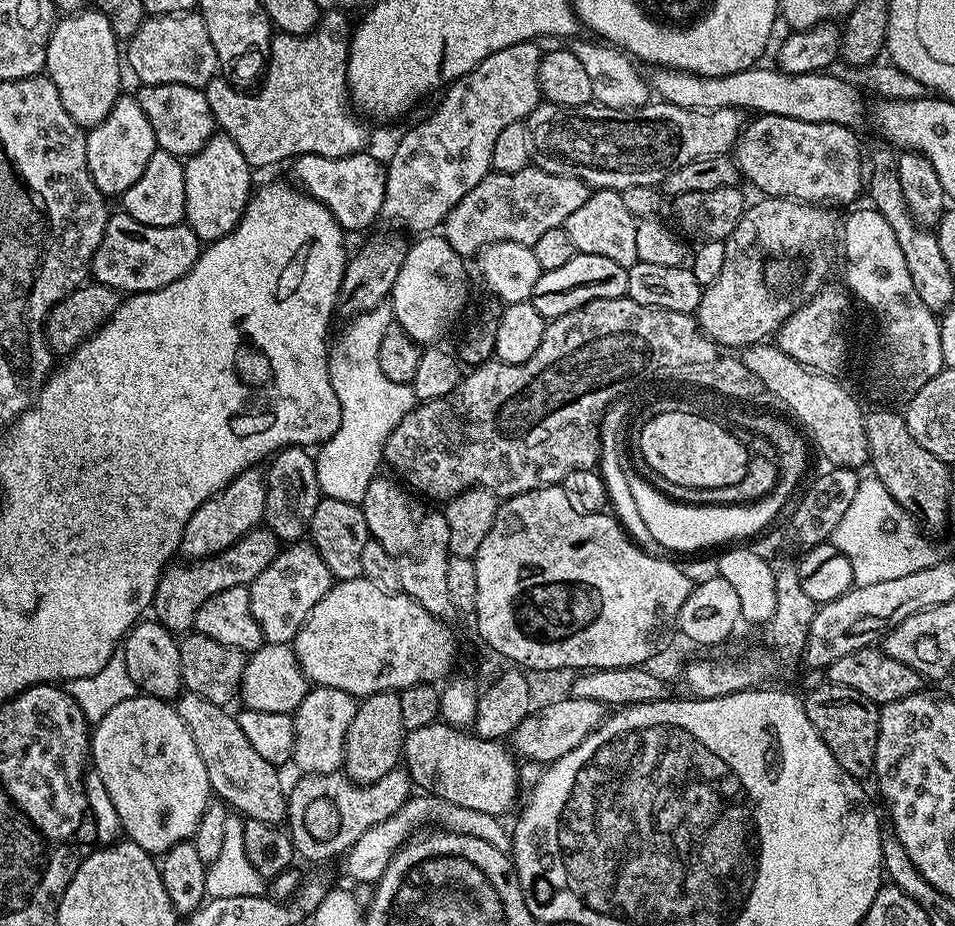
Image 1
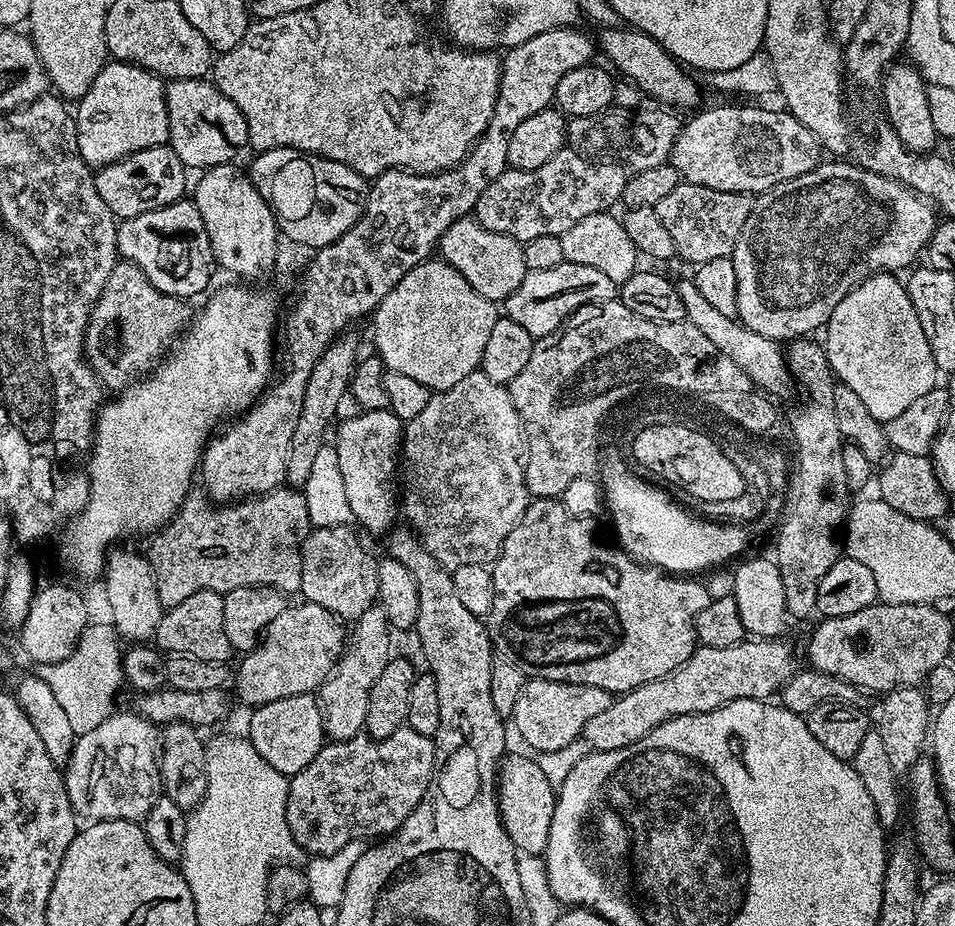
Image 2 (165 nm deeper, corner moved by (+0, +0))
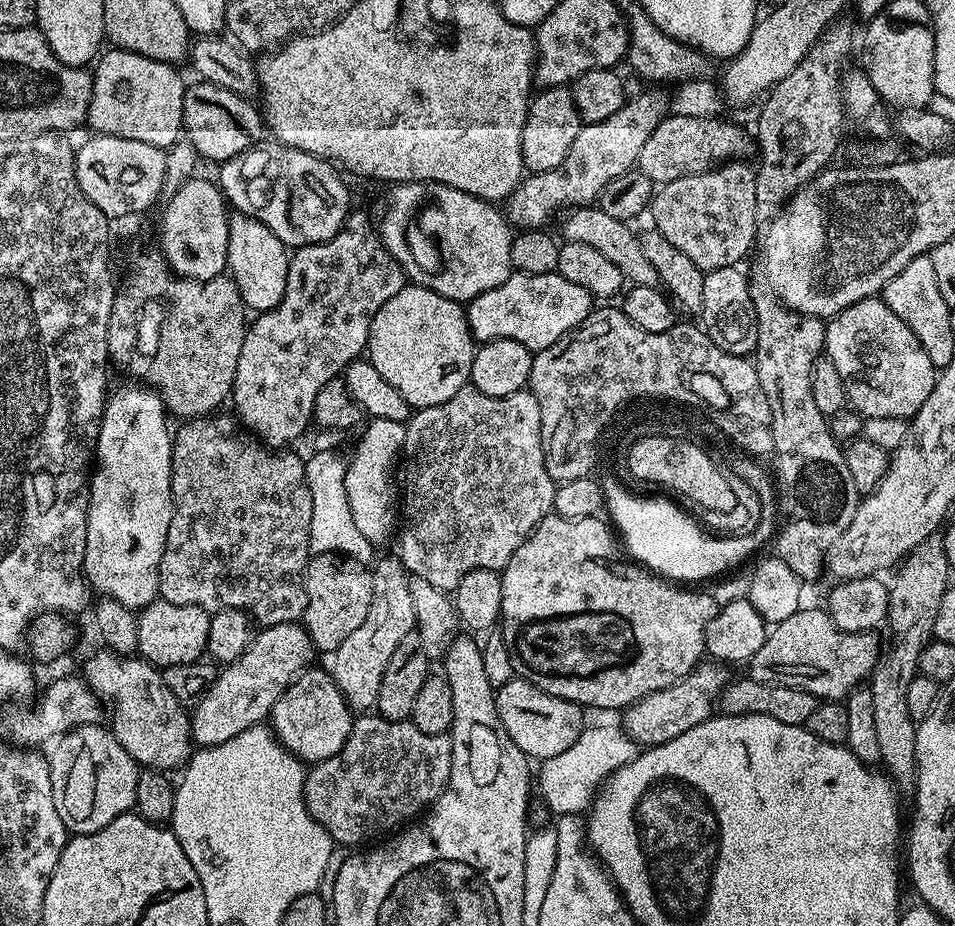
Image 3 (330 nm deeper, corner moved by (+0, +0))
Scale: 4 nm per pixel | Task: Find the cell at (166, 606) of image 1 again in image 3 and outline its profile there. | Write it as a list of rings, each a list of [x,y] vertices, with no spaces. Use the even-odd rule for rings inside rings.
[[[209,414],[185,419],[181,423],[184,425],[178,430],[175,429],[172,438],[172,517],[166,534],[166,550],[160,563],[159,599],[174,602],[174,606],[198,606],[209,614],[221,612],[224,608],[238,608],[247,612],[261,629],[273,628],[279,624],[297,623],[303,617],[306,606],[304,569],[308,567],[310,559],[308,551],[310,514],[314,510],[314,502],[310,498],[310,486],[306,482],[304,460],[296,457],[292,450],[273,450],[255,438],[240,436],[241,429],[237,421],[231,415],[228,415],[229,417],[220,415]]]

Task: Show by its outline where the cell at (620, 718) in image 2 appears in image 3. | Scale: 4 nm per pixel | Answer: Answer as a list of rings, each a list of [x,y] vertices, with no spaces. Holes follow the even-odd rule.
[[[701,662],[695,670],[686,674],[674,686],[666,686],[628,708],[623,709],[622,729],[638,746],[665,744],[670,738],[678,738],[678,734],[686,734],[694,726],[713,715],[724,688],[730,682],[730,675],[720,664]]]

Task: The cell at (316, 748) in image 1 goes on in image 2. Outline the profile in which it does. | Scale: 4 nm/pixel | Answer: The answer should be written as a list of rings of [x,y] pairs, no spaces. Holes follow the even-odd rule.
[[[379,606],[367,608],[354,622],[353,630],[346,647],[336,660],[336,667],[324,679],[318,689],[320,713],[324,719],[324,731],[332,740],[349,740],[351,736],[361,735],[366,706],[370,706],[370,686],[374,686],[374,678],[382,674],[382,666],[390,658],[388,647],[392,640],[388,637],[390,625],[384,609]]]

